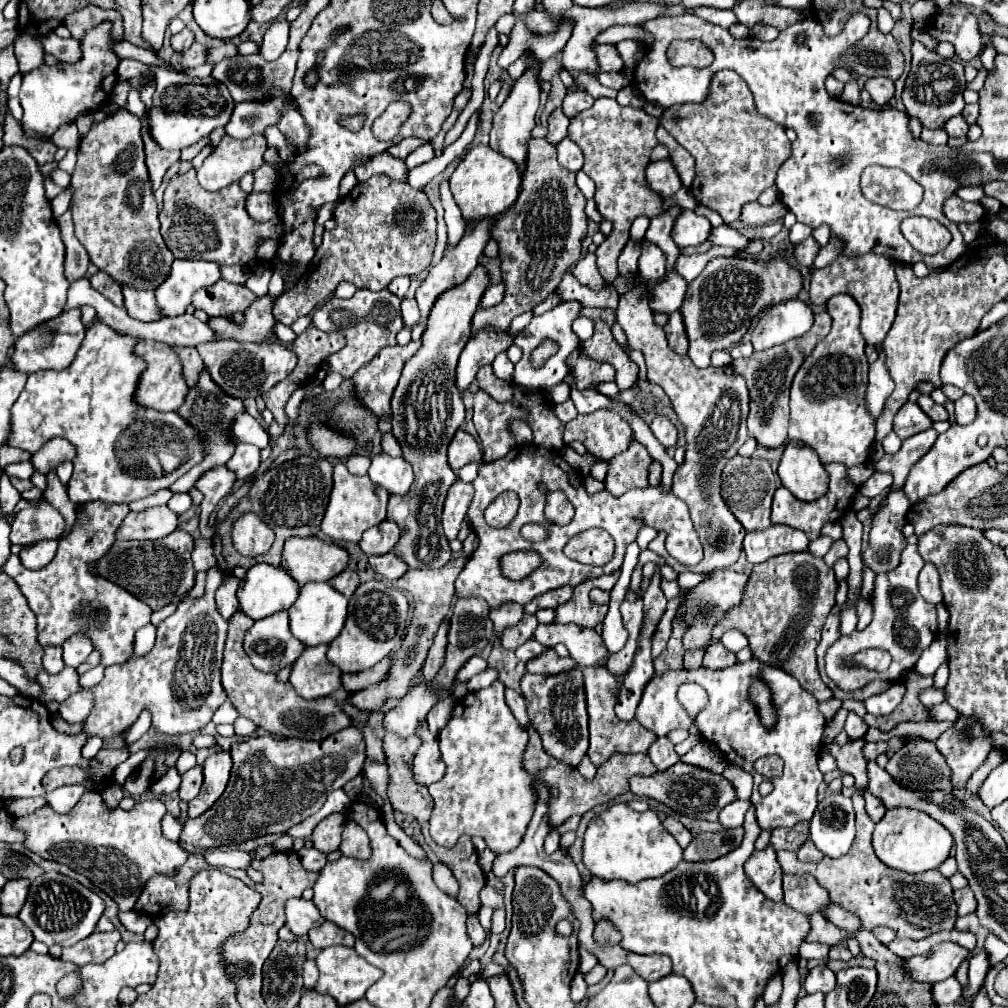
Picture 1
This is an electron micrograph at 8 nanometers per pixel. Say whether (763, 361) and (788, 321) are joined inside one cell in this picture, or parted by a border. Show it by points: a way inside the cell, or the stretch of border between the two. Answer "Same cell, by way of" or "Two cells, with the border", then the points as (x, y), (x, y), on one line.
Two cells, with the border (755, 351), (769, 350), (784, 344), (784, 342), (789, 342), (803, 336), (812, 328), (814, 314)

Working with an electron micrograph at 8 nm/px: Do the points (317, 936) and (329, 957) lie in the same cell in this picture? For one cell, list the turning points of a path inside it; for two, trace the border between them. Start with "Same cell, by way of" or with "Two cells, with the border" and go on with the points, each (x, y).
Two cells, with the border (322, 950), (324, 948), (328, 948), (328, 946), (335, 945), (354, 947)

